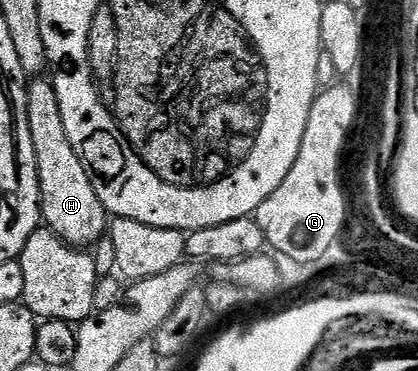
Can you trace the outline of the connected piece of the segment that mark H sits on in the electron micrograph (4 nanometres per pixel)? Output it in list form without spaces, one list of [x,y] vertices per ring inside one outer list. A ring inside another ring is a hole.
[[[36,78],[28,84],[28,125],[30,126],[30,138],[36,155],[36,173],[40,179],[40,194],[42,197],[42,220],[51,228],[65,244],[81,250],[91,249],[91,244],[100,240],[100,235],[105,235],[110,224],[109,213],[105,212],[98,194],[88,177],[88,171],[84,169],[84,163],[74,154],[74,146],[70,146],[70,138],[66,138],[66,126],[62,126],[62,114],[58,110],[58,98],[56,91],[52,89],[47,79]]]

